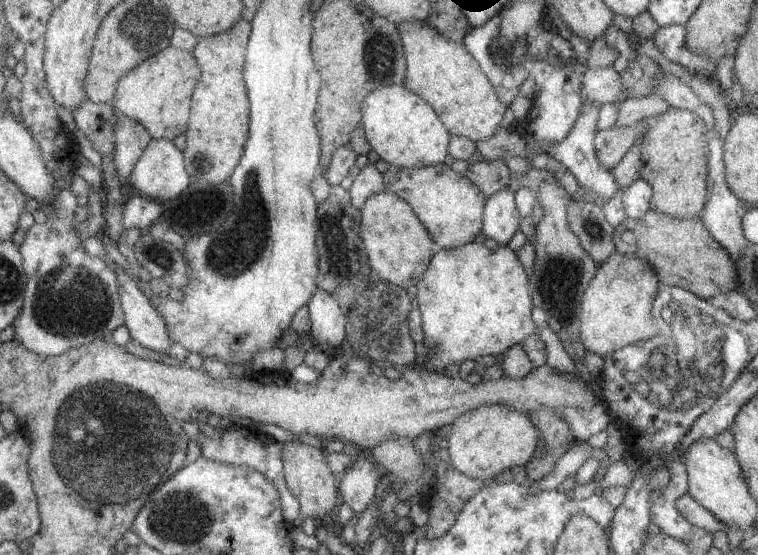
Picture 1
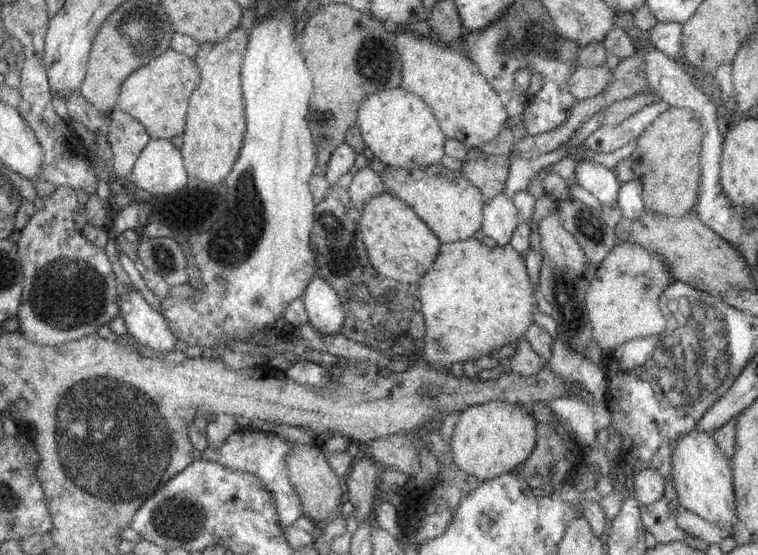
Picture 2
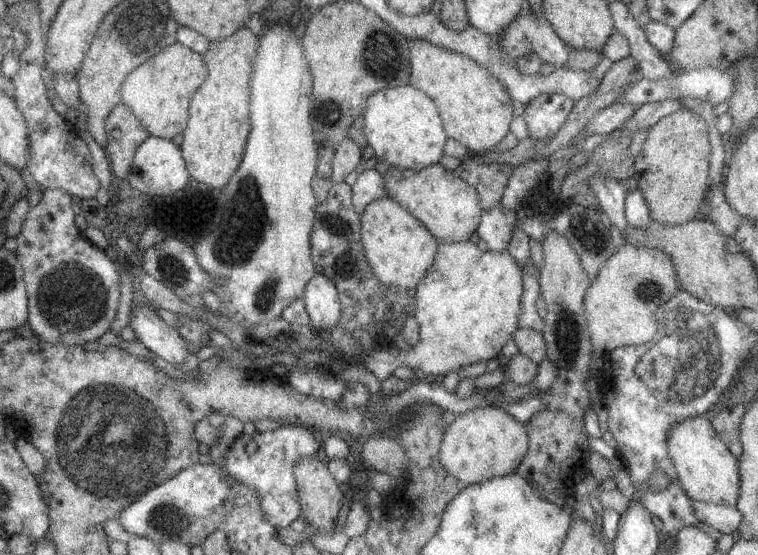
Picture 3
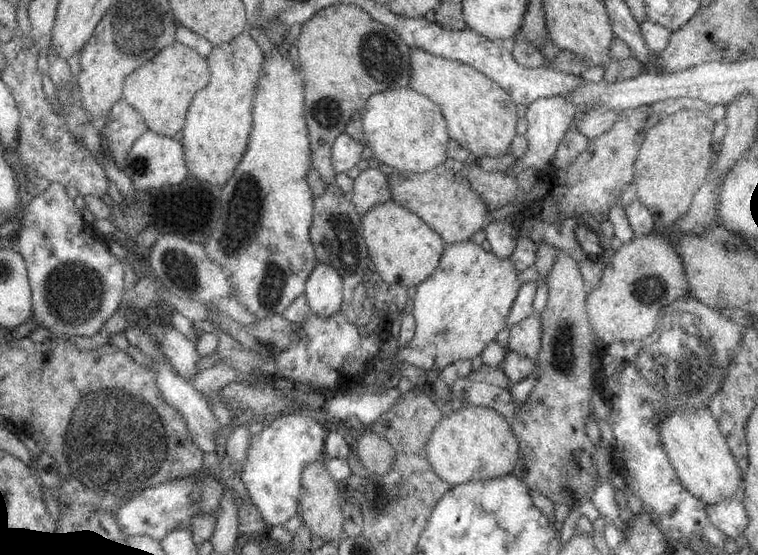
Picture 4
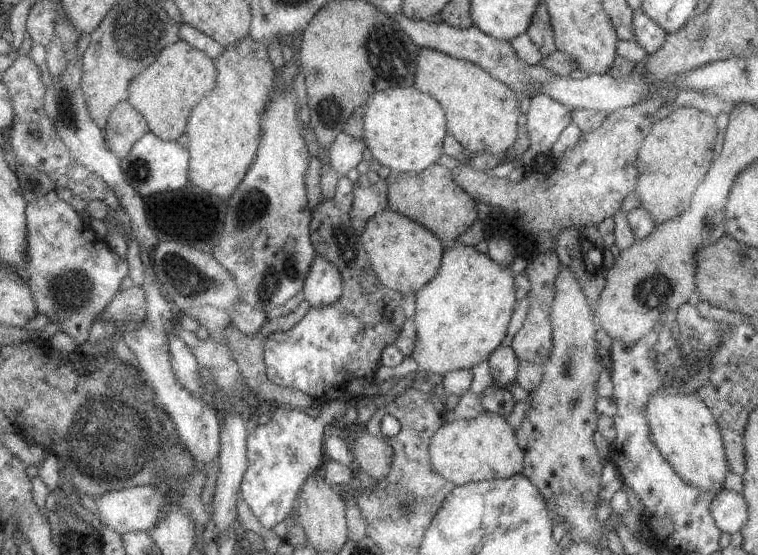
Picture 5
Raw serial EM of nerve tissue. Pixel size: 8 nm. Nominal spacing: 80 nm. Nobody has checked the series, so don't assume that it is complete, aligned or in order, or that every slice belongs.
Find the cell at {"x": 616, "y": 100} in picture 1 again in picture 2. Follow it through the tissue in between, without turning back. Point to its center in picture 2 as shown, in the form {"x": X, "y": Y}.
{"x": 588, "y": 82}

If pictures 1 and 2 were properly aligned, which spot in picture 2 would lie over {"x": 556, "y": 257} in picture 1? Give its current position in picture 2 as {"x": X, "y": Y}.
{"x": 558, "y": 252}

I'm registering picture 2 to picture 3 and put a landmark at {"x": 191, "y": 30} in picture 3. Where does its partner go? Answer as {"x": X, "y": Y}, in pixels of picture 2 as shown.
{"x": 188, "y": 35}

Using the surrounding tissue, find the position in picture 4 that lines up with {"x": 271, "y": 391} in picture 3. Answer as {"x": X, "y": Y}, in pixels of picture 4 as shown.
{"x": 277, "y": 392}

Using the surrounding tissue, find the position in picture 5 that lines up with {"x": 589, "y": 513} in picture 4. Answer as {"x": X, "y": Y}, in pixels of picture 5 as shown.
{"x": 590, "y": 510}

